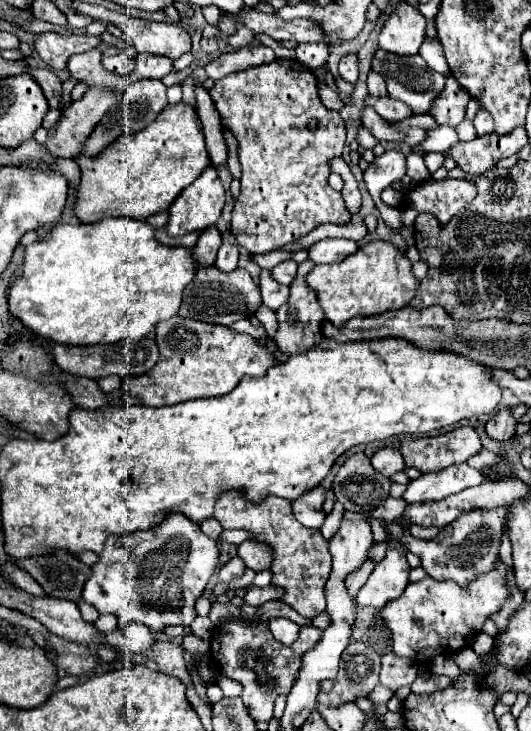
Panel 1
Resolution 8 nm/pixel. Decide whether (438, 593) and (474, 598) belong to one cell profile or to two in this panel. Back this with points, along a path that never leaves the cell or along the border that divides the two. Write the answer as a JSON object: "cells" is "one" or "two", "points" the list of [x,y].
{"cells":"one","points":[[473,599]]}

